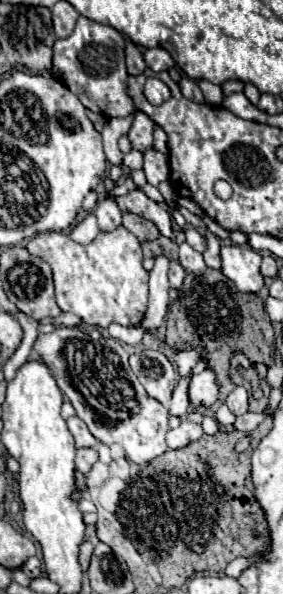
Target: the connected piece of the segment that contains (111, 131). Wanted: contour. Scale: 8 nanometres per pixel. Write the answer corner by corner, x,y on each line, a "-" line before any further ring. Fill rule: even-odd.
134,114
128,118
108,118
102,130
104,138
104,152
110,164
120,164
122,162
122,152
118,150
118,138
130,130
134,122

